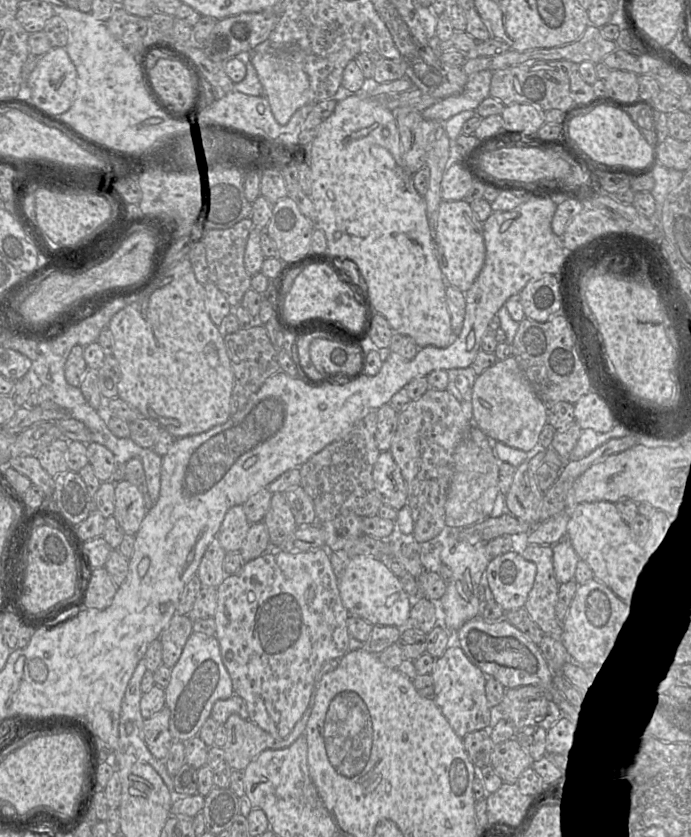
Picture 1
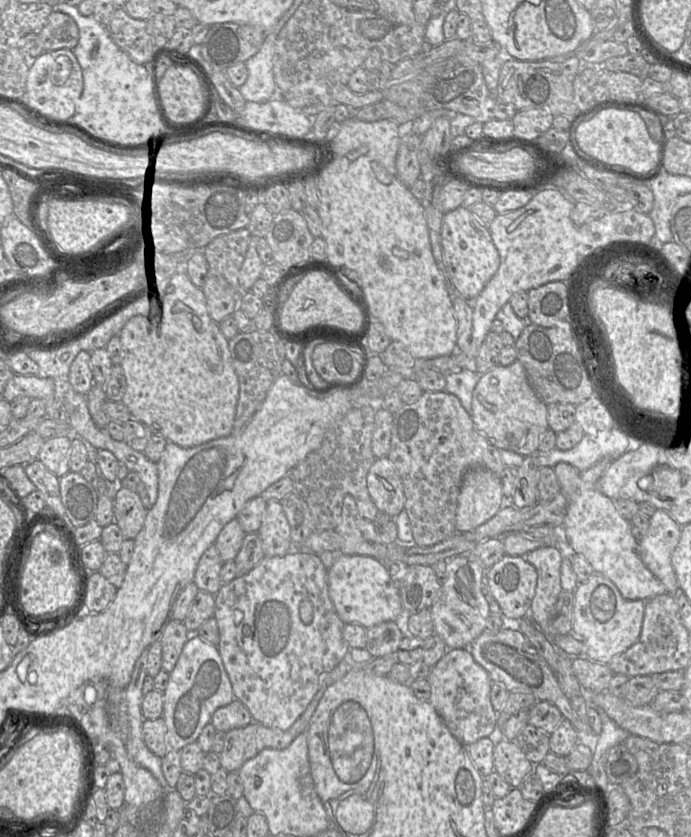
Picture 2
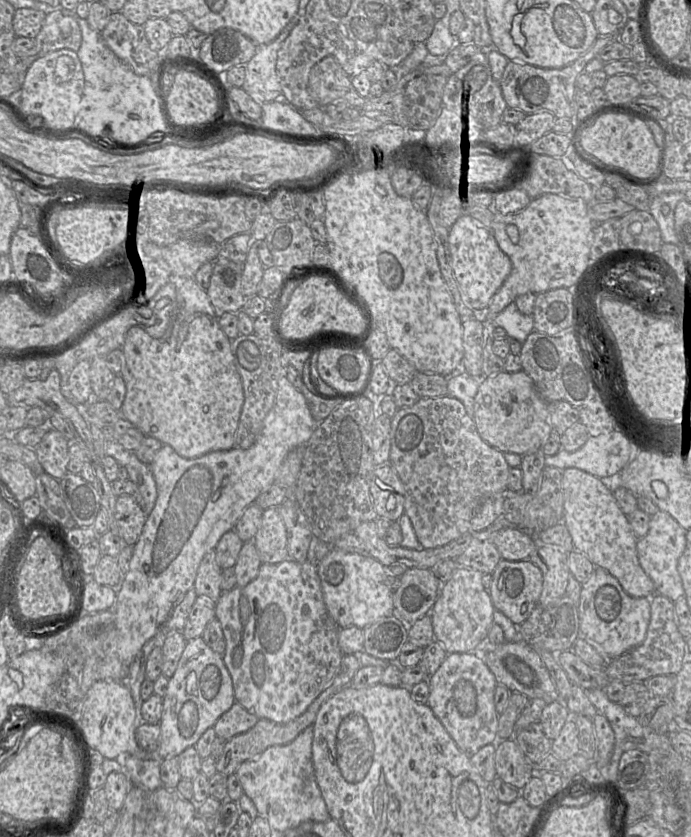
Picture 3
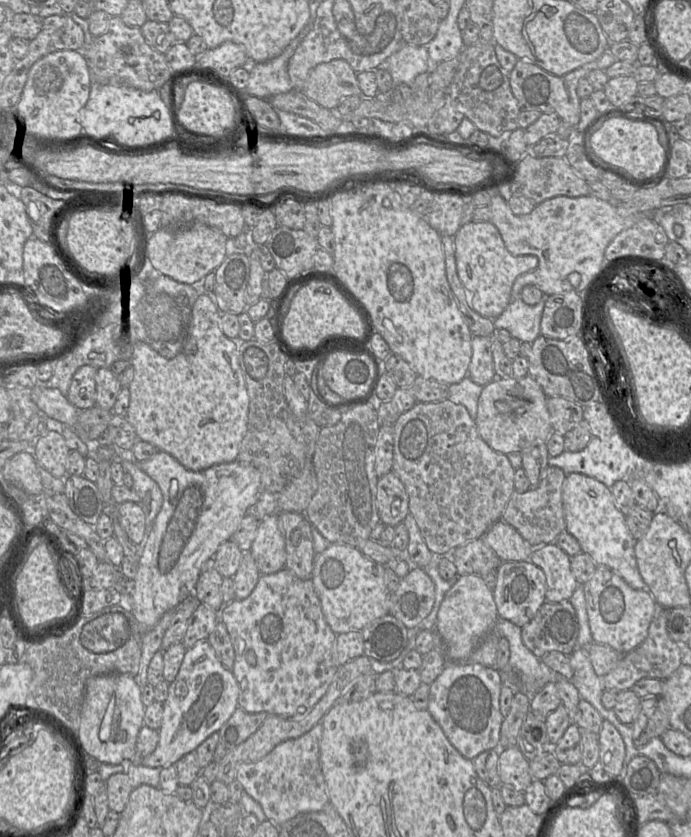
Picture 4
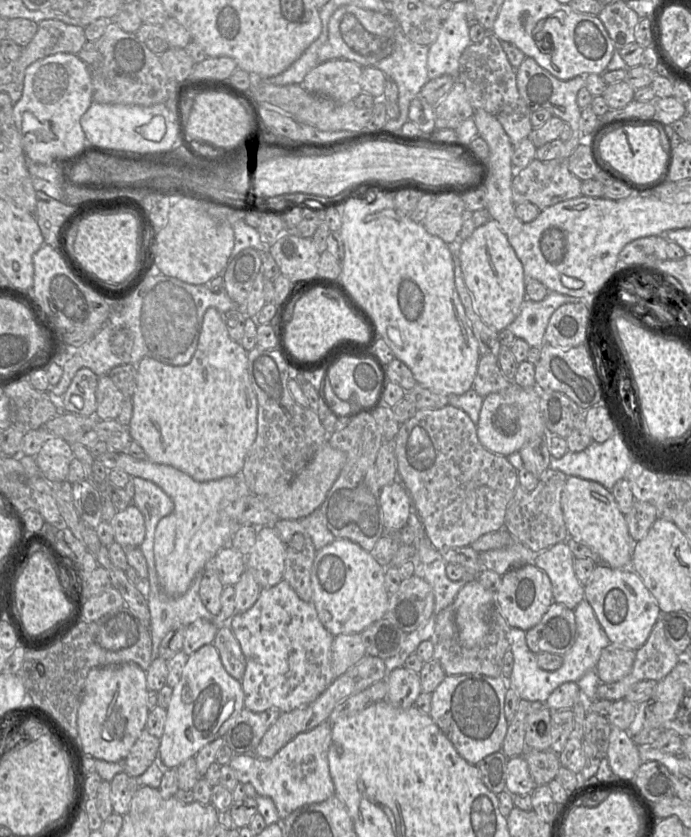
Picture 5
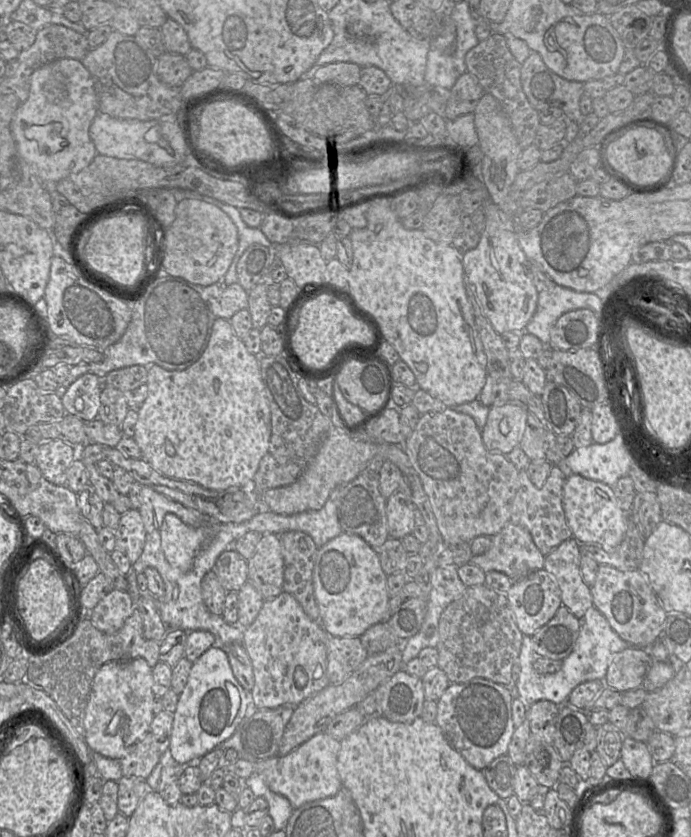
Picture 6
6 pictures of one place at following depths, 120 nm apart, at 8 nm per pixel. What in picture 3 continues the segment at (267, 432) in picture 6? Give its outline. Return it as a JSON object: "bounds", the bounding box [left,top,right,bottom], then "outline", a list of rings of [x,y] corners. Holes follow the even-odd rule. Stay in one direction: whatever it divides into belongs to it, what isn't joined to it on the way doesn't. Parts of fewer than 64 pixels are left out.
{"bounds":[121,278,244,459],"outline":[[[194,278],[177,281],[175,317],[166,334],[158,339],[152,338],[137,326],[131,327],[126,333],[121,376],[127,392],[121,412],[122,417],[133,423],[145,436],[171,446],[183,458],[194,459],[210,452],[234,448],[244,390],[231,352],[232,340],[221,329],[207,292],[198,286]]]}

